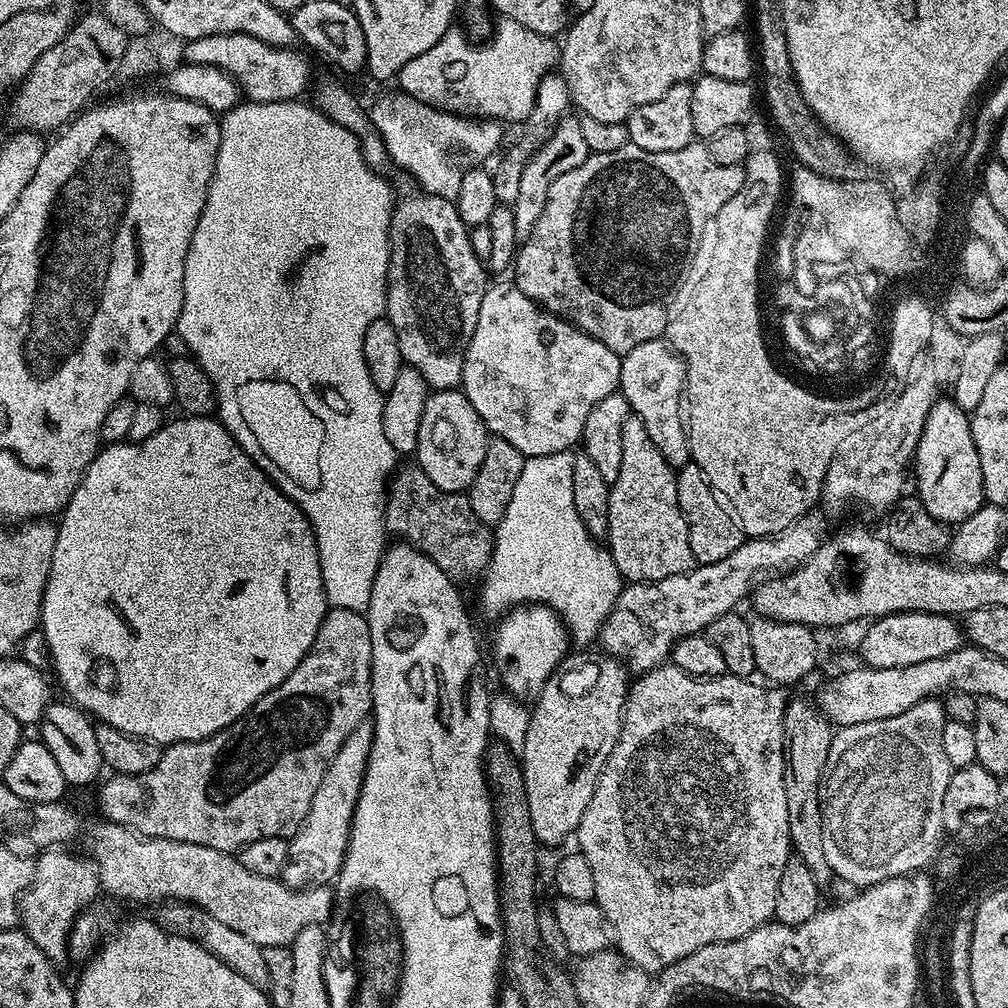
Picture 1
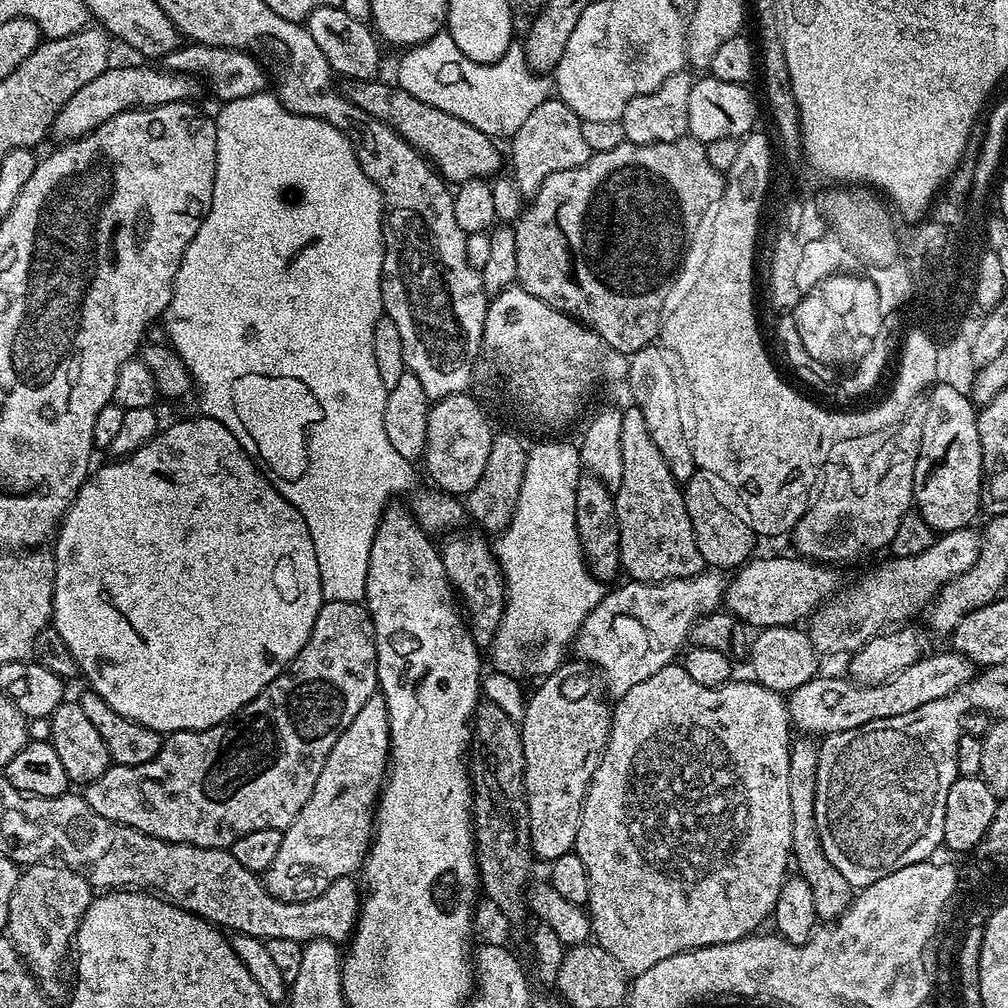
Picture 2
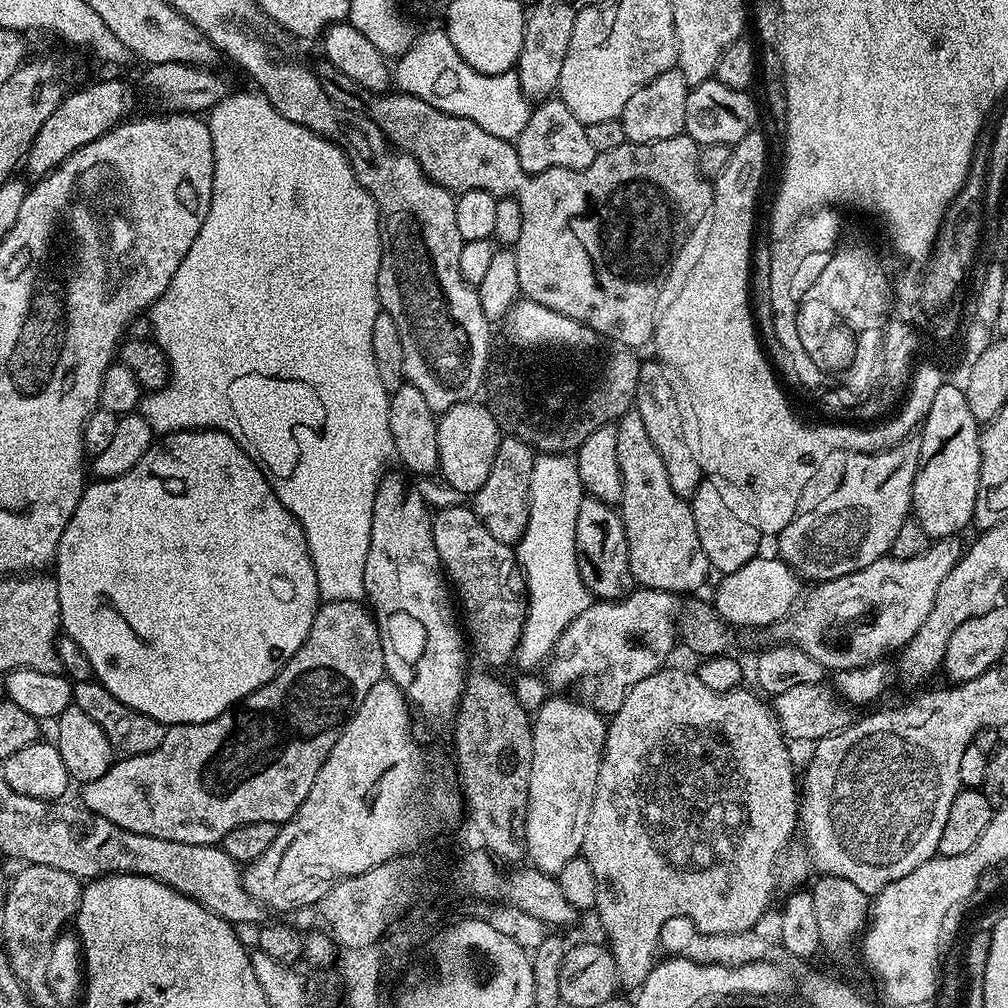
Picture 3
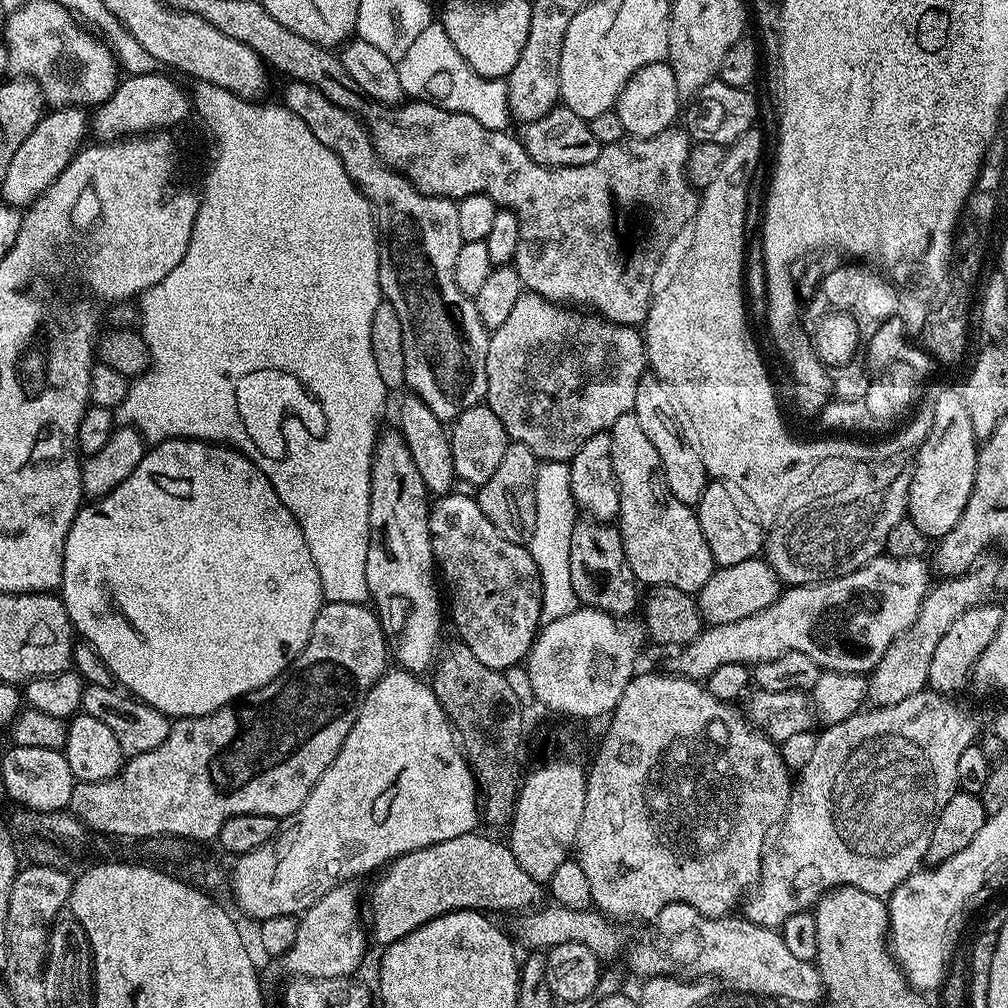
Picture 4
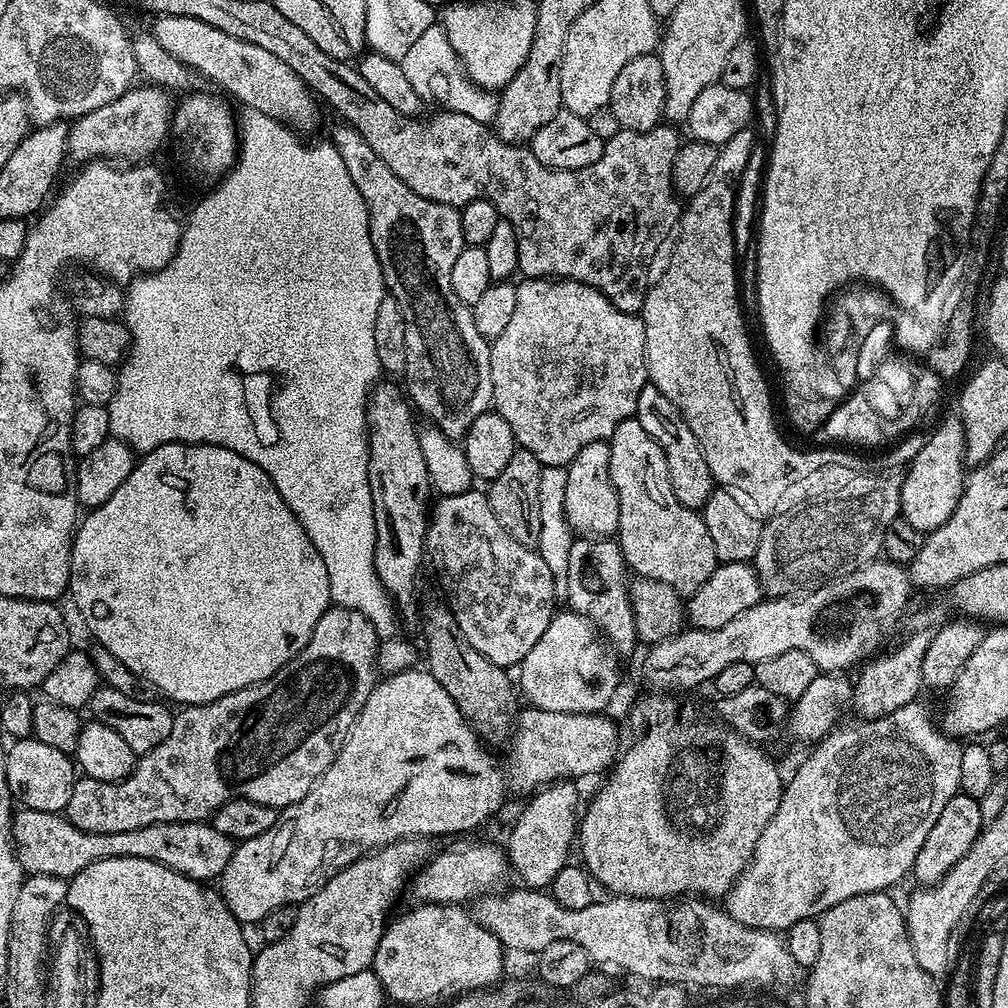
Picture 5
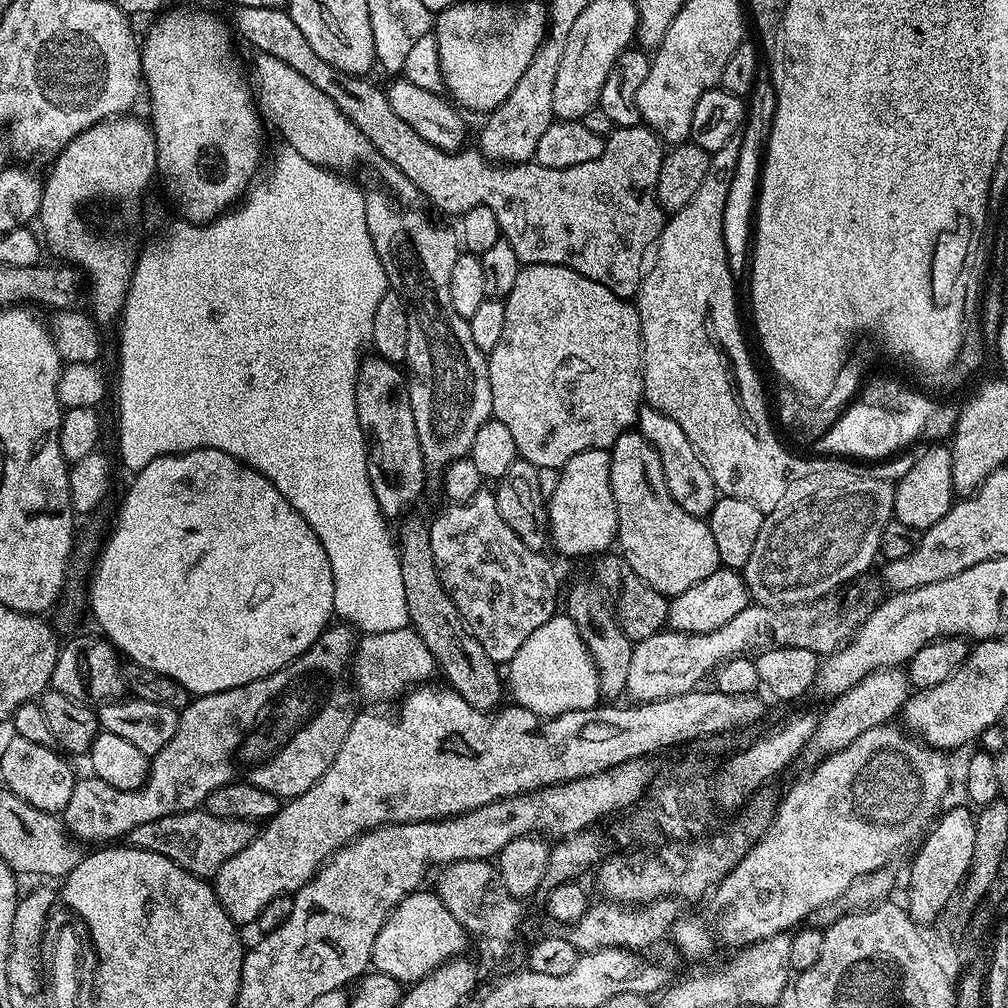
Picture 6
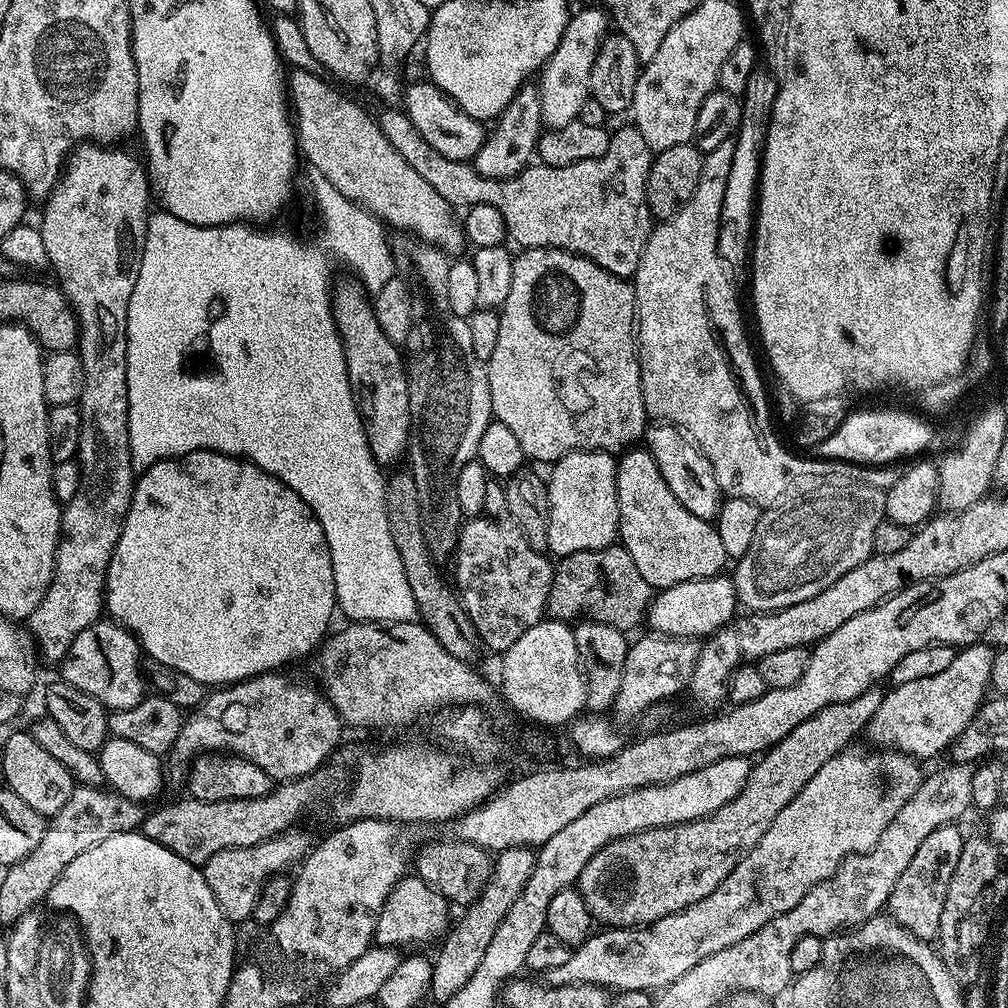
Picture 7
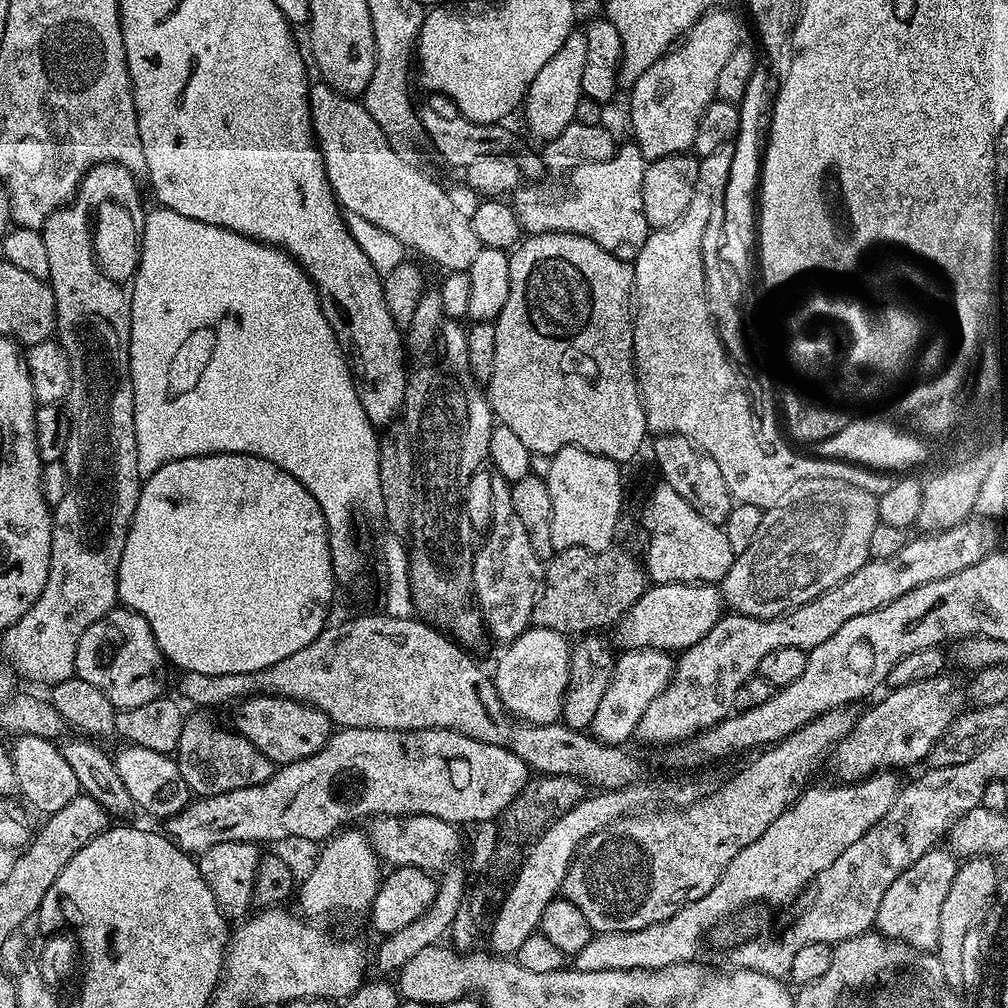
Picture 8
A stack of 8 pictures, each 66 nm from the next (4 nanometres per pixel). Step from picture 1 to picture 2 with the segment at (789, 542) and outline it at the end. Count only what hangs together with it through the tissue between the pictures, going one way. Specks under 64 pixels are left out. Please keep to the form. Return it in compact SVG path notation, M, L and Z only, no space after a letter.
M705 570L699 576L681 580L662 580L655 584L632 580L627 583L621 588L614 589L613 592L612 589L605 591L602 602L598 602L598 606L594 606L586 622L582 622L574 641L574 652L581 656L577 657L598 669L606 685L607 695L612 698L626 694L630 686L638 686L638 682L650 678L650 674L658 674L658 670L673 663L681 655L682 649L689 643L692 627L696 625L698 617L705 616L708 612L715 612L721 607L726 576L720 570Z

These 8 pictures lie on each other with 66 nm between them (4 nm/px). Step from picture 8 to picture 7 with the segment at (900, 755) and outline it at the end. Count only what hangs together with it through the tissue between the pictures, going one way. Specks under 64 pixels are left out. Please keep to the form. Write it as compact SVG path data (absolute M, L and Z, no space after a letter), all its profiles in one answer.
M969 644L961 647L955 653L946 666L946 670L940 671L933 676L914 678L914 682L902 682L895 685L891 690L884 692L882 702L878 710L874 710L874 718L870 718L866 729L869 745L880 750L892 750L903 752L905 756L915 758L917 761L925 762L931 756L936 756L940 751L951 749L953 742L960 737L962 730L970 726L972 719L978 714L980 705L984 703L990 692L992 683L992 660L994 652L986 644Z

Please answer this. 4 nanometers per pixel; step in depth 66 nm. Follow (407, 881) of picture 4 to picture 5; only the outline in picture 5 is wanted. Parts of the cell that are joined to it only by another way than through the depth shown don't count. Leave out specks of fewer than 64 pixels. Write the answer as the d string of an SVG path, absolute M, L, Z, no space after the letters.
M460 838L457 844L444 848L435 853L432 859L415 873L410 880L410 892L412 888L413 901L416 904L455 904L467 905L478 896L487 896L497 890L503 889L510 877L510 865L505 849L496 844L479 844L474 838Z

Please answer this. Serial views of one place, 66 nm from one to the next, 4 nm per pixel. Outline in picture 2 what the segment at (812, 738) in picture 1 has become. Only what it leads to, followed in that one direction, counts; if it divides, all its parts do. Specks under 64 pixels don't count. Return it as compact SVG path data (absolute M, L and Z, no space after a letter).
M812 738L793 739L788 753L790 754L790 838L792 839L791 859L795 871L814 890L814 910L821 921L831 922L843 914L850 905L854 889L842 874L826 858L824 847L820 841L820 831L816 821L816 787L818 786L818 754L817 741Z

